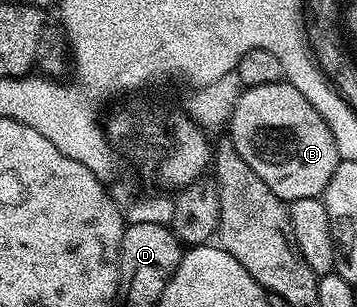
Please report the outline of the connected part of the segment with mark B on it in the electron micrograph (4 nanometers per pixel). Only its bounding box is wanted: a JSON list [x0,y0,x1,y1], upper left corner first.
[232,82,339,202]

